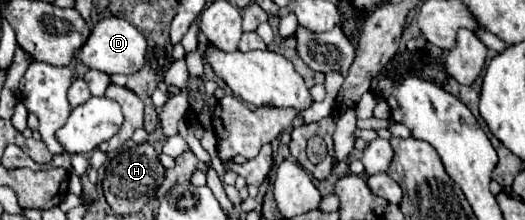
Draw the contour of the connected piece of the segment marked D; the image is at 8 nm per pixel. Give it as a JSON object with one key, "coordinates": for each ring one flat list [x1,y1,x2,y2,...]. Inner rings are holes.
{"coordinates":[[107,17,103,21,99,21,93,31,91,37,87,39,87,43,81,47,79,51,79,59,89,67,89,69,97,69,103,71,107,75,129,75,139,71,139,67,143,67,143,59,147,53,147,39,143,37,141,31,137,31,129,21,119,19,119,17]]}

